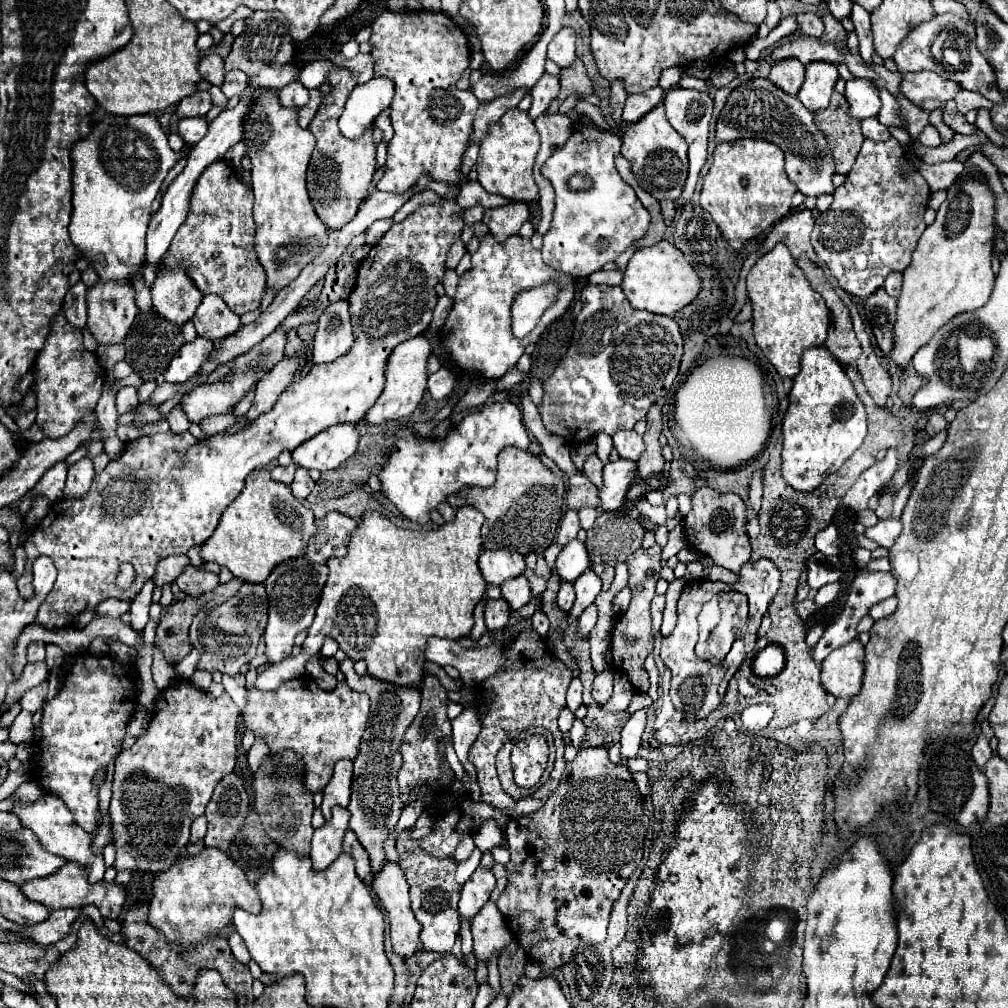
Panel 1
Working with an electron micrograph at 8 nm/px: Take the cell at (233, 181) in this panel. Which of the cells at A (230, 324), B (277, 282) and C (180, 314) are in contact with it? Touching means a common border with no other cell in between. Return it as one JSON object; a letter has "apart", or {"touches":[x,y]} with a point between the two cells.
{"A":{"touches":[224,302]},"B":{"touches":[252,240]},"C":{"touches":[187,276]}}

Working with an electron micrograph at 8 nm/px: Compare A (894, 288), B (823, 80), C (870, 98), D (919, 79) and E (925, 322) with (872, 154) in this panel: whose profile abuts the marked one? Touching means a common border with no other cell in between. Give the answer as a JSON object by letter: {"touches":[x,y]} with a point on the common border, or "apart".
{"A":{"touches":[889,274]},"B":"apart","C":"apart","D":"apart","E":{"touches":[915,249]}}

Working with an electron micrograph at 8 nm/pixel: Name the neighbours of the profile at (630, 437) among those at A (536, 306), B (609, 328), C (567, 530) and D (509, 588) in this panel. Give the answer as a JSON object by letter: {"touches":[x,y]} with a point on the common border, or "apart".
{"A":"apart","B":{"touches":[622,429]},"C":"apart","D":"apart"}

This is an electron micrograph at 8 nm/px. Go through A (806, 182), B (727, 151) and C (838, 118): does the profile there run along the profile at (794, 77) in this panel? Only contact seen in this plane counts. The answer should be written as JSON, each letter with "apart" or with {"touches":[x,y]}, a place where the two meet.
{"A":{"touches":[780,88]},"B":"apart","C":"apart"}

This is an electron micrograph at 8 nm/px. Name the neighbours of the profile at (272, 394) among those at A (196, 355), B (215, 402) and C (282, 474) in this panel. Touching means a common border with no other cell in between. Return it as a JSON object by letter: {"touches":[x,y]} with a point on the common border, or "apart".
{"A":"apart","B":{"touches":[270,370]},"C":"apart"}

